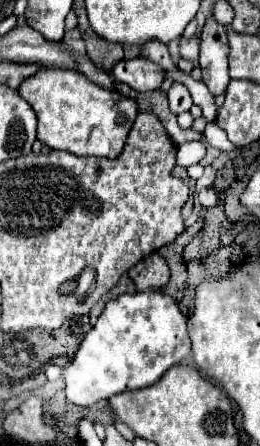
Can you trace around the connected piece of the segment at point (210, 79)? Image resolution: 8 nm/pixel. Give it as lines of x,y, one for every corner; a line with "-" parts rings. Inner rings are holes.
208,16
200,30
200,68
202,80
218,98
226,92
228,76
228,28

